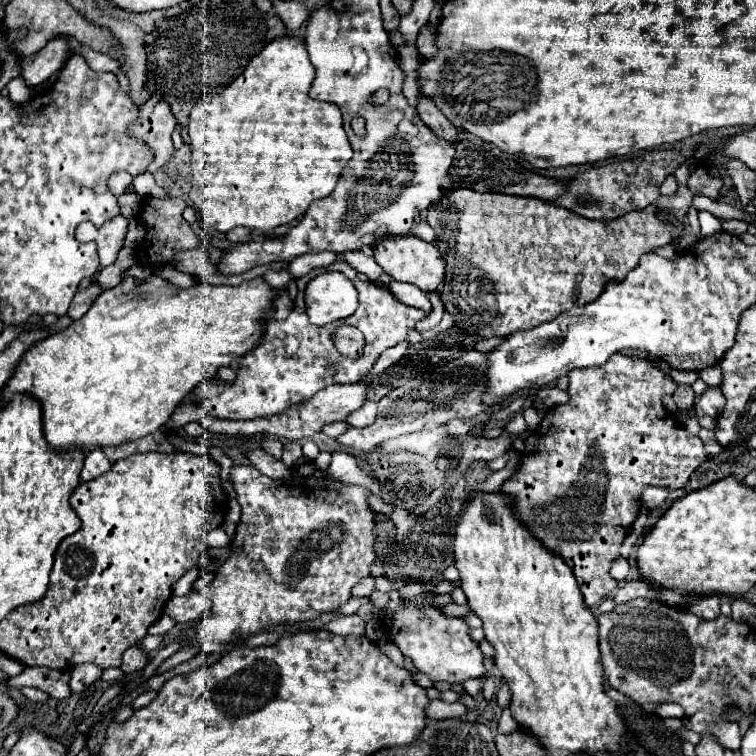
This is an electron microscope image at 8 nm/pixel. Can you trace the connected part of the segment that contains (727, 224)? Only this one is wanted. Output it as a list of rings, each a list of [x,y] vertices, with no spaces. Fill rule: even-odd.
[[[731,220],[723,222],[722,227],[724,231],[740,236],[747,231],[748,223],[746,221]]]

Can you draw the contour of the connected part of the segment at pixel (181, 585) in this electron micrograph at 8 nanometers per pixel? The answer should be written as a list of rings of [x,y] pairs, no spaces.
[[[193,567],[189,573],[185,573],[185,575],[177,581],[177,585],[173,585],[173,595],[187,595],[187,593],[189,593],[189,587],[191,587],[191,583],[197,579],[197,575],[199,575],[199,569],[197,569],[197,567]]]

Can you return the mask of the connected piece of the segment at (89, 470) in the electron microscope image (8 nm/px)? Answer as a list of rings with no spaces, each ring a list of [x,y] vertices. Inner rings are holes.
[[[93,449],[85,457],[85,463],[81,469],[81,481],[91,481],[101,473],[105,473],[109,467],[111,467],[111,461],[107,459],[107,455],[101,449]]]

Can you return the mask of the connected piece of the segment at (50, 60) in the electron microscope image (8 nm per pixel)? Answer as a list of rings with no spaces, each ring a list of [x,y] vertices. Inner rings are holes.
[[[65,37],[51,39],[41,51],[23,59],[23,79],[29,87],[51,79],[69,57],[69,41]]]

